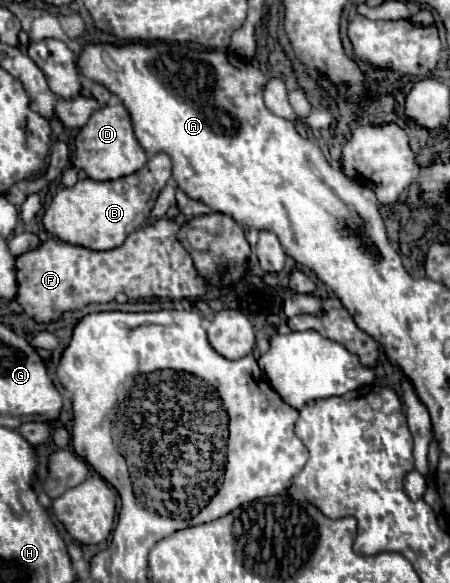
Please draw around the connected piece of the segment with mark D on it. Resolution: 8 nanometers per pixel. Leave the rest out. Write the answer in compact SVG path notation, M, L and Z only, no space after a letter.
M120 102L106 104L100 110L96 110L92 114L92 118L88 120L88 124L78 132L74 144L76 144L76 150L74 150L76 166L80 170L84 170L88 174L88 178L92 178L92 180L116 180L116 178L134 174L148 162L146 152L134 138L134 130L132 130L128 112L126 112L124 104L120 104Z

